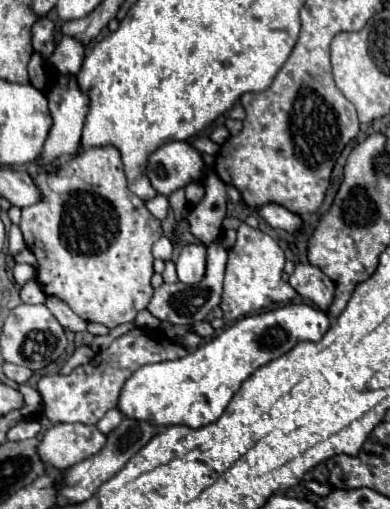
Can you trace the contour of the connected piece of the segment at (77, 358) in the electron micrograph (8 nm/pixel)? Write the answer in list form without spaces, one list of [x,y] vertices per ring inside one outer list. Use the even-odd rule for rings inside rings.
[[[82,345],[82,347],[78,347],[78,349],[74,351],[74,355],[68,359],[68,363],[64,365],[62,373],[70,373],[74,367],[88,363],[92,357],[94,357],[94,351],[92,351],[88,345]]]

